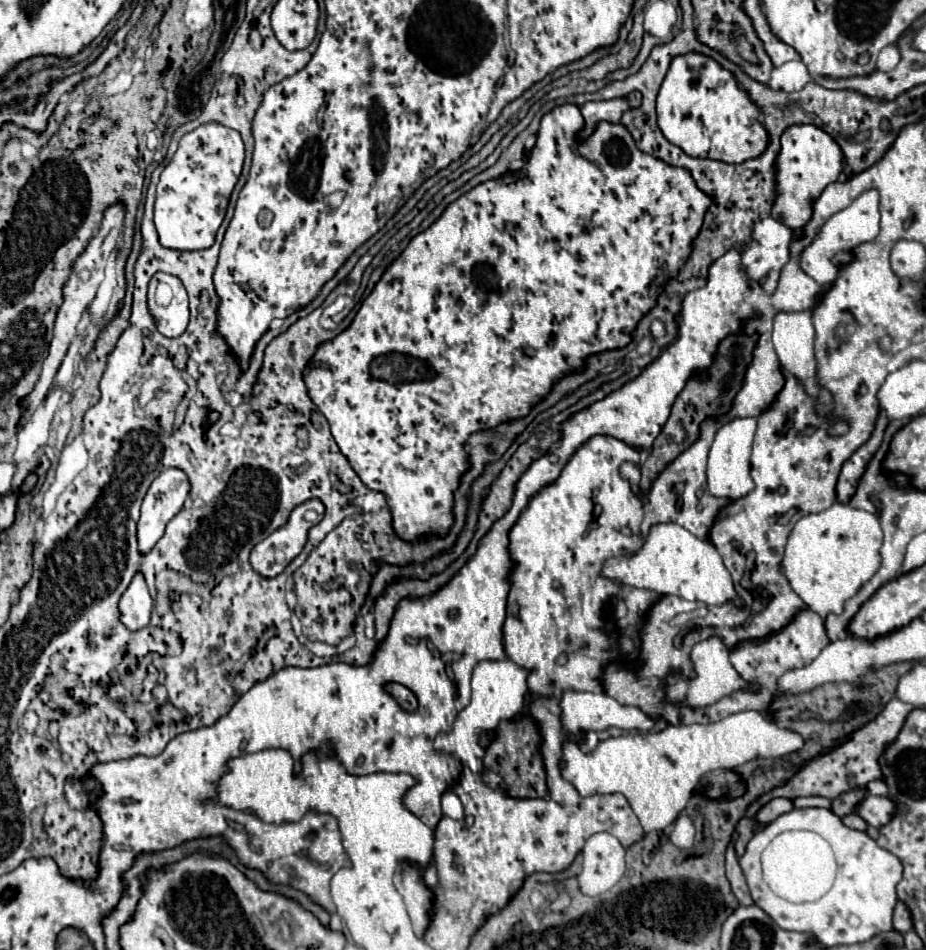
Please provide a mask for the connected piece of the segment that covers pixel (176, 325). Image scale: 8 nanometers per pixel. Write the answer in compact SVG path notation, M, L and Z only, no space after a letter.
M155 273L149 281L149 313L165 337L179 337L189 323L189 301L183 283L167 273Z

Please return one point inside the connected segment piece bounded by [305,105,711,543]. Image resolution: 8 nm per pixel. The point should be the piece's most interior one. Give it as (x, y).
(428, 361)

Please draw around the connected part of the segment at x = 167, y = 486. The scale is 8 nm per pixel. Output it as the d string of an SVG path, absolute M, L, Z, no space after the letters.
M165 469L151 483L137 521L137 545L141 555L151 551L163 537L167 521L181 511L189 489L189 479L181 469Z

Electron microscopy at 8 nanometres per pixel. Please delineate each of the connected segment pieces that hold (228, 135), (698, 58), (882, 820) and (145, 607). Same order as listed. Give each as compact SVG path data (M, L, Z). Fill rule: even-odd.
M205 123L183 135L171 163L163 169L157 185L155 227L159 243L169 249L207 249L223 223L229 195L241 175L243 141L235 129L221 123Z
M693 51L687 55L677 55L671 61L657 95L659 129L667 141L683 149L689 157L717 159L723 163L743 163L759 157L769 143L759 115L759 107L753 103L747 91L735 83L731 71L723 69L715 59ZM675 79L685 79L685 85L675 85ZM741 147L745 147L745 151L741 151Z
M867 795L867 799L857 807L857 815L861 815L873 827L883 827L891 821L891 815L895 815L895 803L891 803L887 797Z
M135 573L127 591L119 599L119 621L129 631L139 631L149 625L153 609L153 599L149 595L143 575Z

